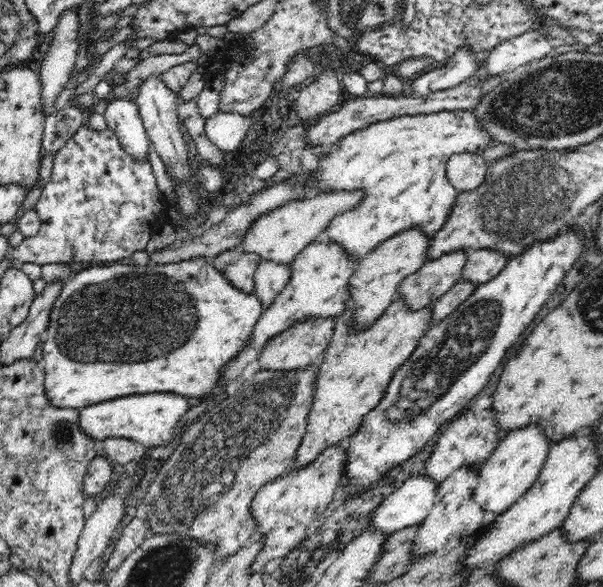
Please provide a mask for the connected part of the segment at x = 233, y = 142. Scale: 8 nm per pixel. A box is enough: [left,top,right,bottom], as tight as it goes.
[204,112,258,152]

